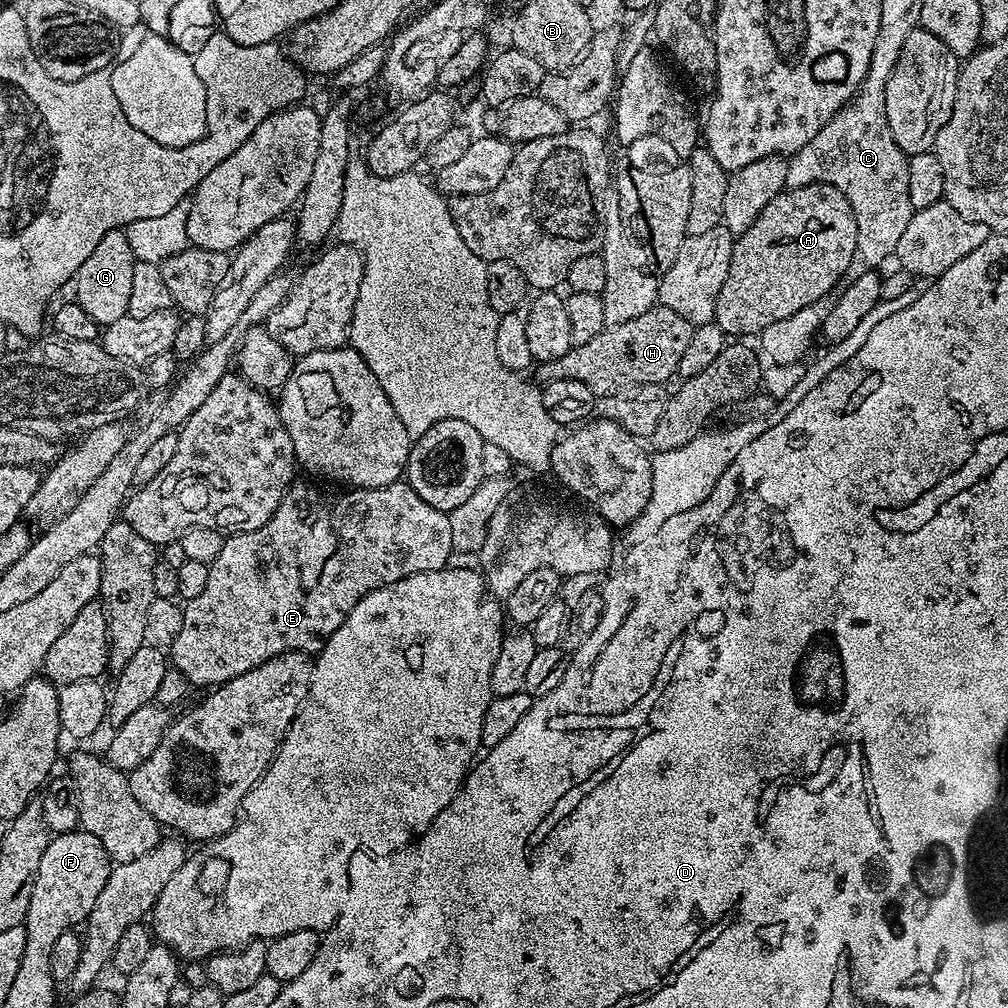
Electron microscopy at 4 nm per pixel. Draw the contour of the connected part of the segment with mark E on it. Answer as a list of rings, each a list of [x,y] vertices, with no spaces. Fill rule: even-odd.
[[[397,482],[378,486],[377,488],[352,488],[340,490],[344,492],[327,492],[324,488],[315,488],[312,484],[293,483],[288,493],[282,498],[278,510],[258,530],[249,532],[236,532],[225,539],[222,546],[222,554],[214,558],[209,567],[210,579],[206,582],[206,590],[198,594],[198,598],[187,601],[183,605],[184,617],[182,618],[182,631],[172,643],[170,649],[171,663],[193,685],[208,684],[207,686],[219,686],[227,680],[238,678],[238,674],[246,674],[246,670],[254,670],[262,666],[270,658],[280,656],[283,652],[306,652],[318,654],[324,648],[324,643],[346,622],[350,610],[366,598],[374,590],[378,590],[383,584],[393,584],[407,576],[422,574],[430,570],[442,570],[449,567],[451,556],[454,556],[452,542],[451,518],[449,513],[436,510],[430,506],[407,482]]]

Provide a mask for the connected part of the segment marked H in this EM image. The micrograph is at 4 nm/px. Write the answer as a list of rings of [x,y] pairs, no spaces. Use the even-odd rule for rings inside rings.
[[[657,306],[638,314],[630,322],[605,327],[604,331],[594,334],[590,342],[575,345],[562,358],[543,361],[535,369],[535,379],[540,382],[550,380],[577,380],[586,382],[597,398],[623,393],[637,384],[664,384],[679,373],[682,354],[690,346],[694,326],[682,314]]]

